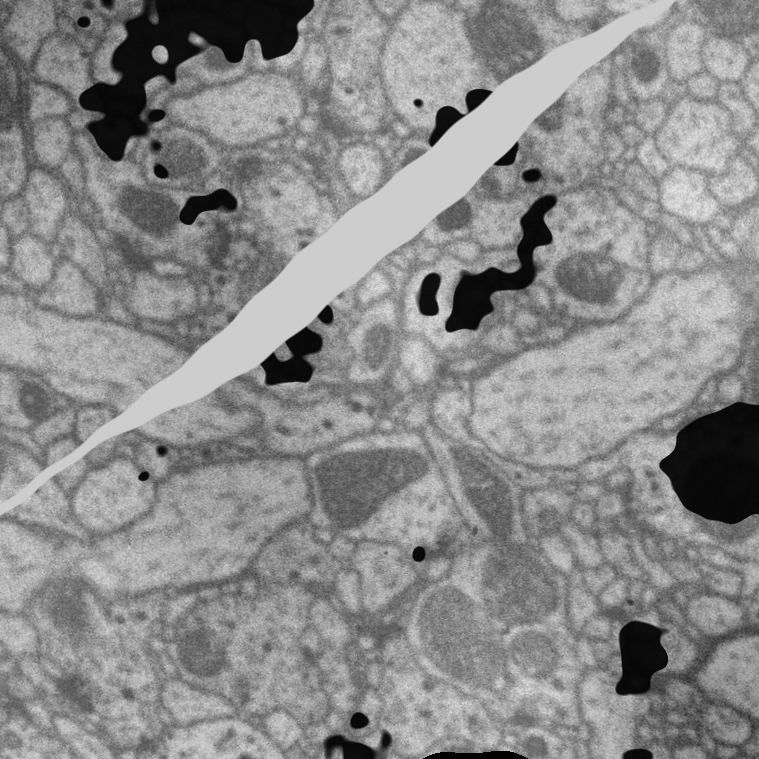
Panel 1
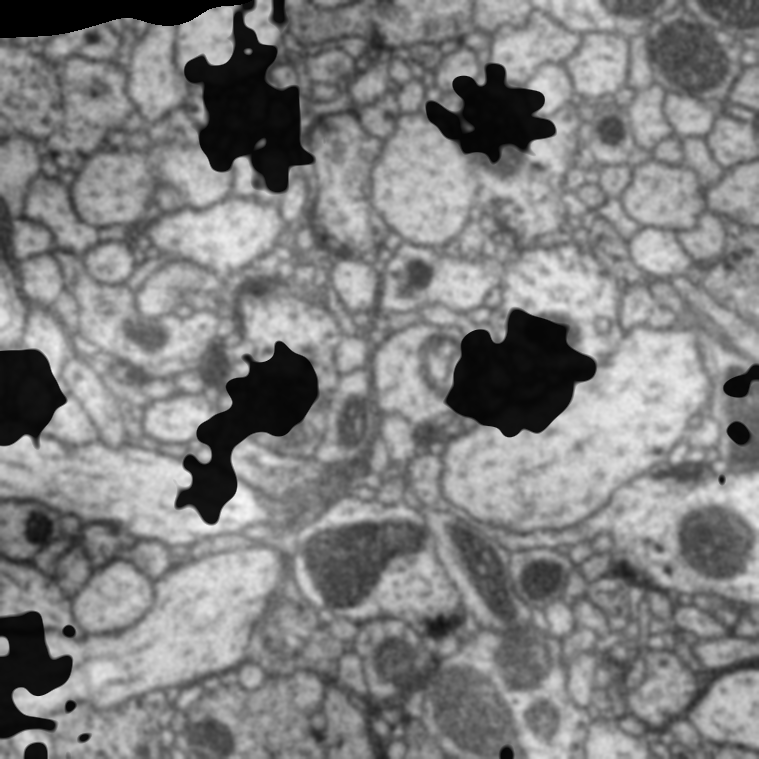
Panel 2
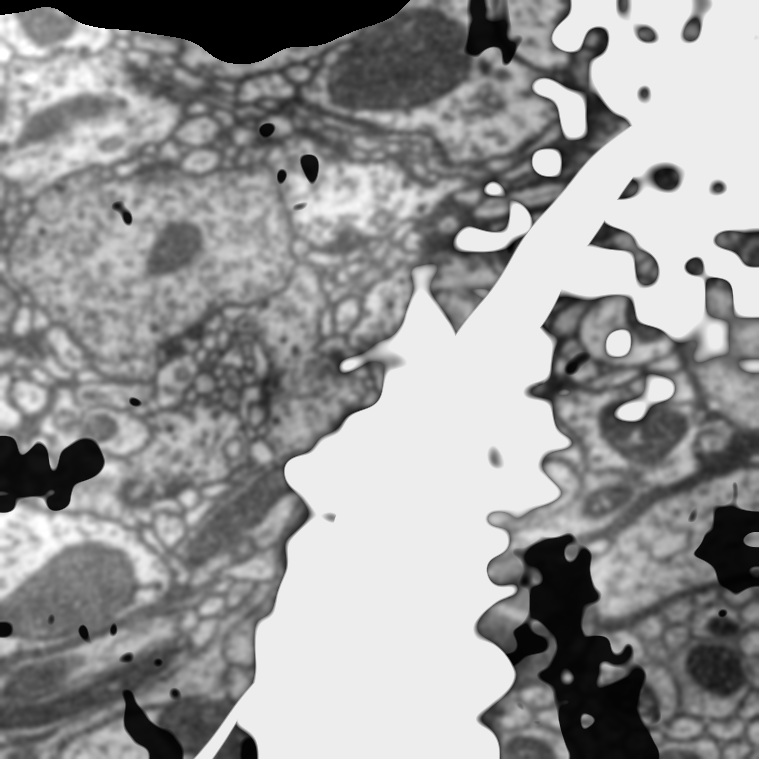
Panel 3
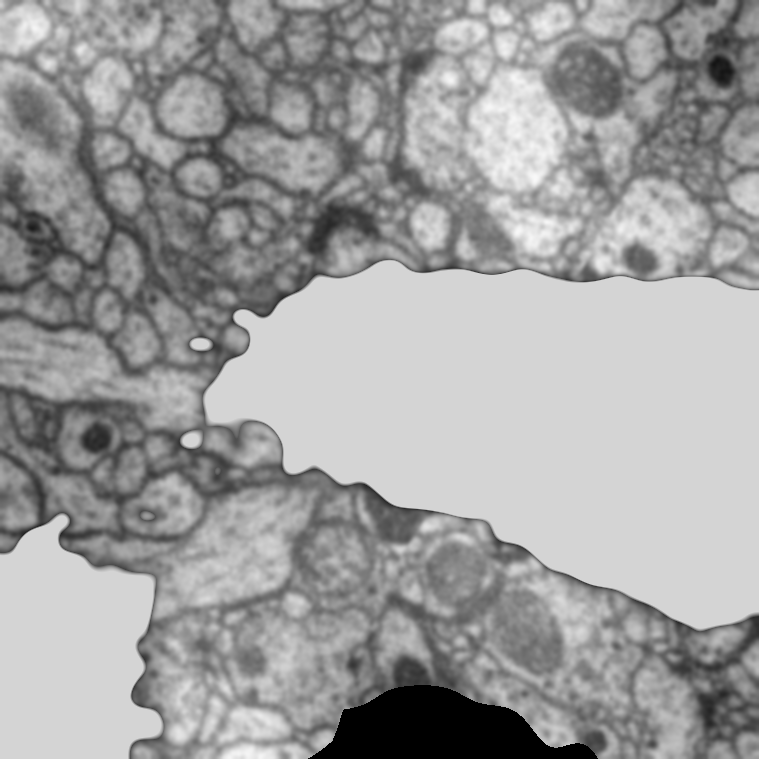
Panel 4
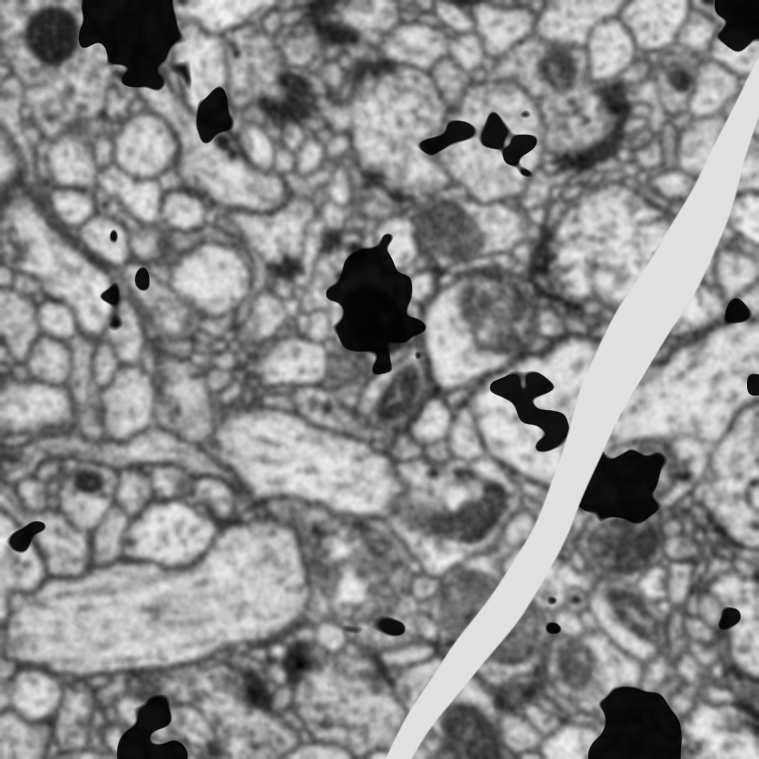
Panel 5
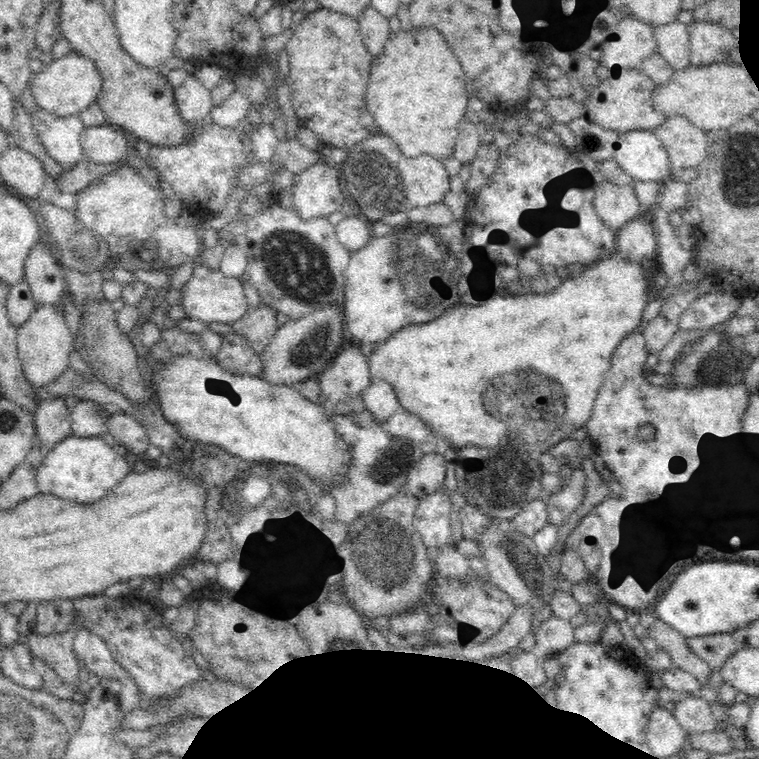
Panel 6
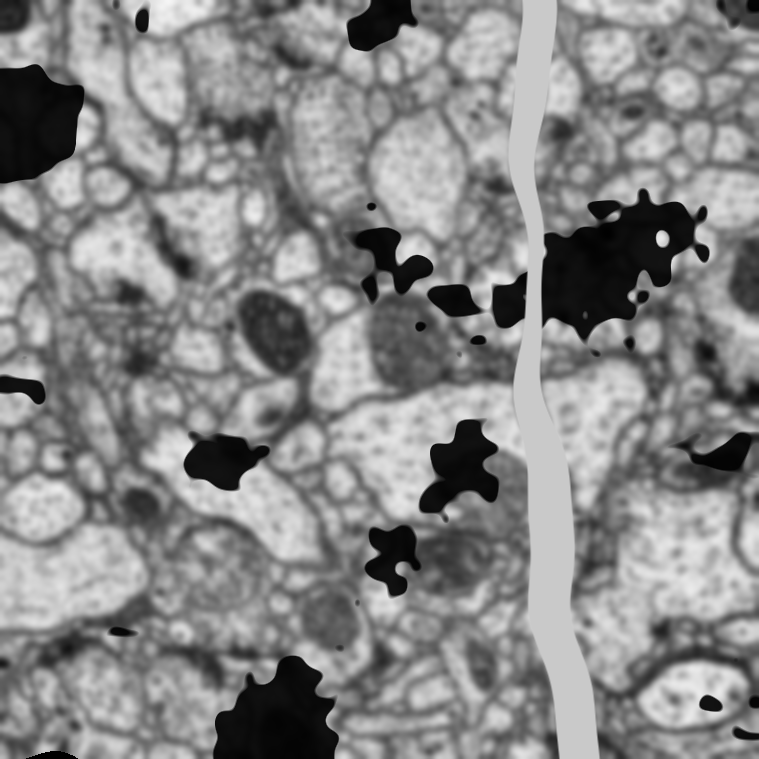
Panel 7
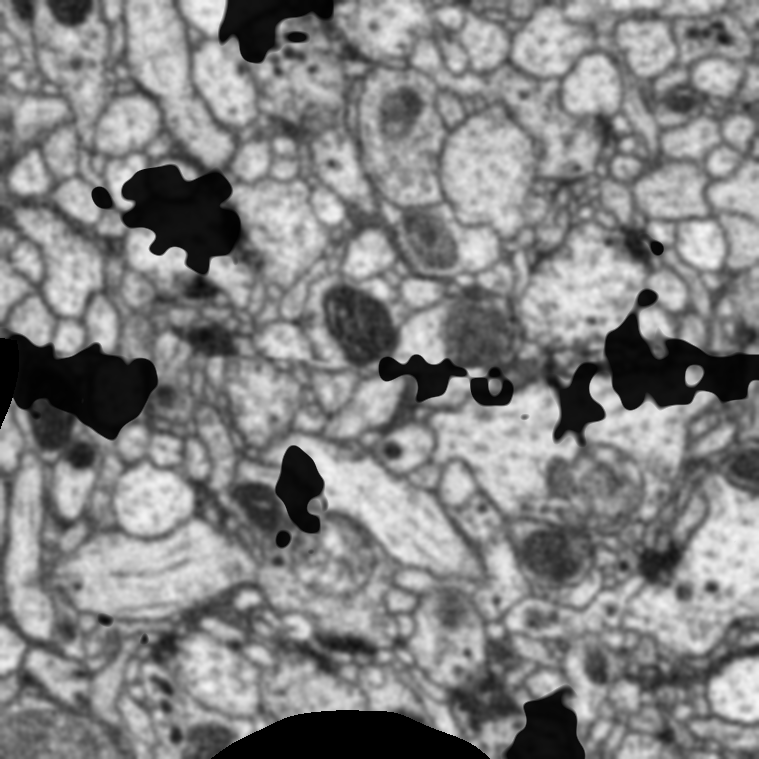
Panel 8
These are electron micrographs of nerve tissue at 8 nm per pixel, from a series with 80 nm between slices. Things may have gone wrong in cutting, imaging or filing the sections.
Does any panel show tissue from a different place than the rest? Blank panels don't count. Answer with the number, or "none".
3

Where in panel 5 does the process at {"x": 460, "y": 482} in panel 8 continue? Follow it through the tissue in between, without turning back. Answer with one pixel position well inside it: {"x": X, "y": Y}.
{"x": 465, "y": 443}

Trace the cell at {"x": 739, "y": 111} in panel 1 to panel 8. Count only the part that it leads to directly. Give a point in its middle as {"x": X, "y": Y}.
{"x": 738, "y": 130}

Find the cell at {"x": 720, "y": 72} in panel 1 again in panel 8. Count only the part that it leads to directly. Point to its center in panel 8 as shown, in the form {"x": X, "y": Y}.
{"x": 716, "y": 78}

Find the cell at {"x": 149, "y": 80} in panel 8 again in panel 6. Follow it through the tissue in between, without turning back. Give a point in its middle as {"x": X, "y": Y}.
{"x": 139, "y": 99}

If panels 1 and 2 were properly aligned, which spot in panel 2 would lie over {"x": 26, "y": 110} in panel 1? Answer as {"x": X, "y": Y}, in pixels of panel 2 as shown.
{"x": 16, "y": 243}

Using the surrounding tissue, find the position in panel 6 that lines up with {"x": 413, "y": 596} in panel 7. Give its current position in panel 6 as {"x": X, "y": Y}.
{"x": 463, "y": 522}

